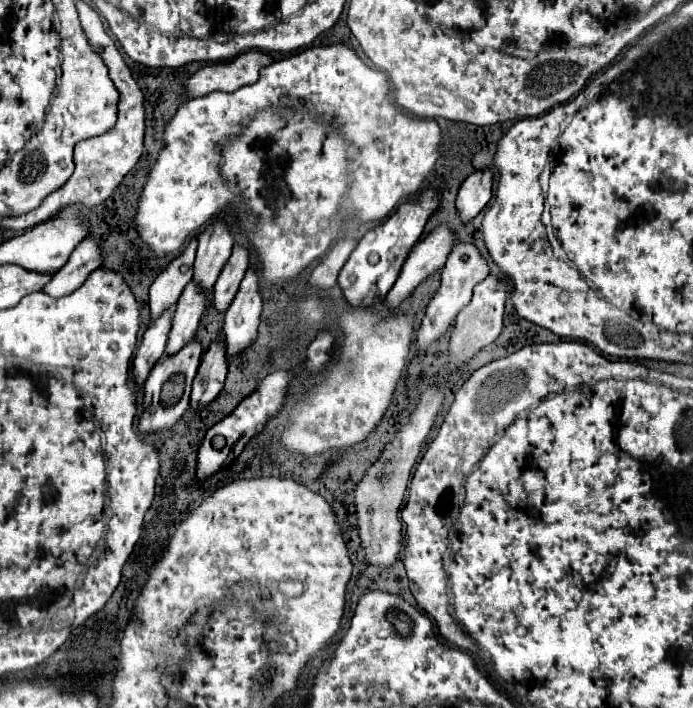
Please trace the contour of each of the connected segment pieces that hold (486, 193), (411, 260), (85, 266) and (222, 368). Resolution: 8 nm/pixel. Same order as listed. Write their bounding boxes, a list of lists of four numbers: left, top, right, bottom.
[[456,170,492,224],[386,224,454,310],[42,240,102,298],[190,340,226,410]]

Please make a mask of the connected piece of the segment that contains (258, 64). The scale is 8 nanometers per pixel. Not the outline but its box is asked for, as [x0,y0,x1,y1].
[184,50,272,98]

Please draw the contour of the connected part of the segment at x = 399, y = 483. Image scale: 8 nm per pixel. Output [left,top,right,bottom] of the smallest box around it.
[356,386,444,566]

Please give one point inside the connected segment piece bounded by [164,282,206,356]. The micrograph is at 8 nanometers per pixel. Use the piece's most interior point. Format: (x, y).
(191, 305)

